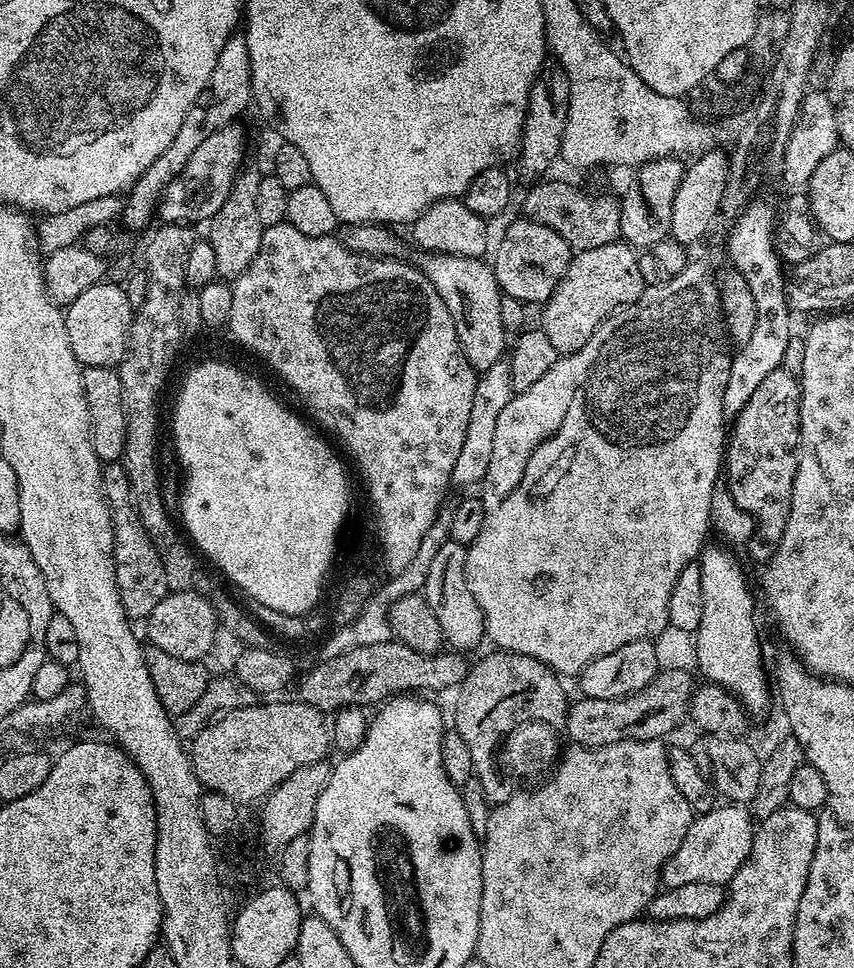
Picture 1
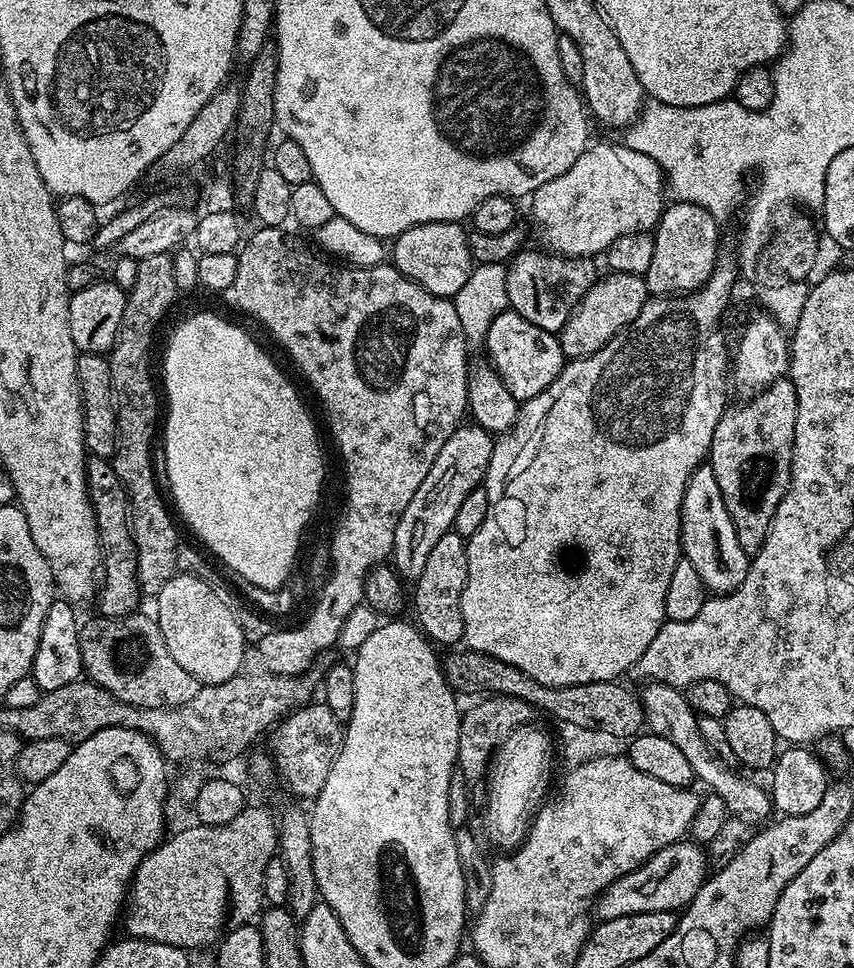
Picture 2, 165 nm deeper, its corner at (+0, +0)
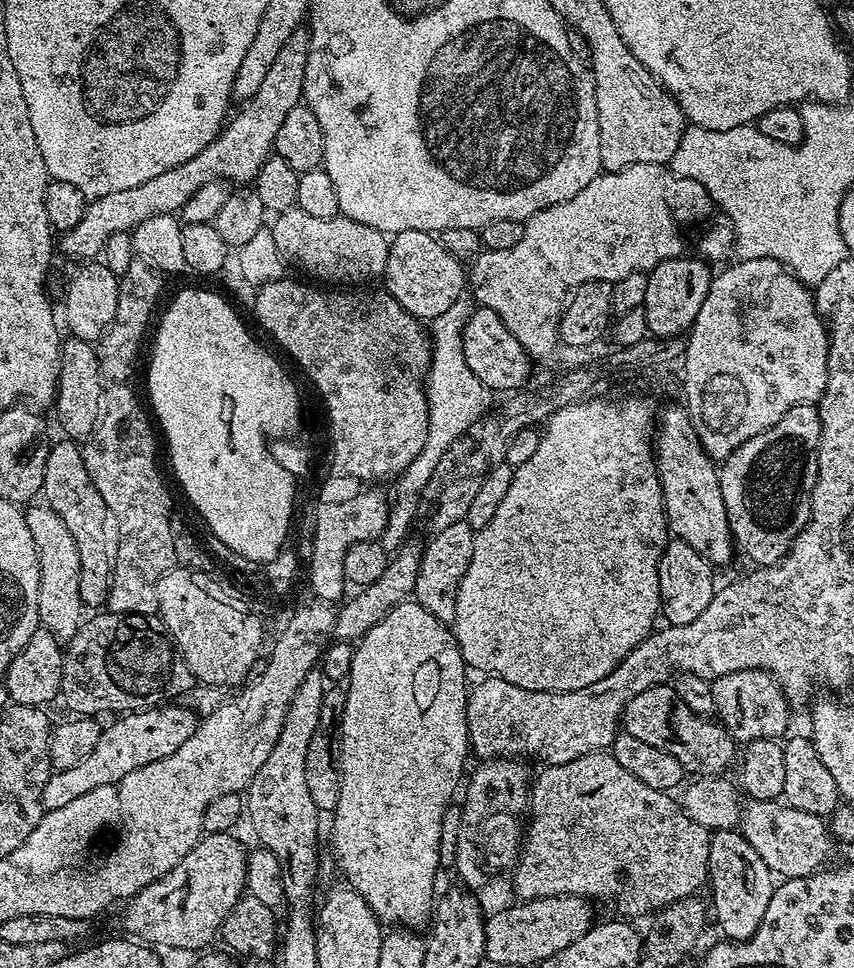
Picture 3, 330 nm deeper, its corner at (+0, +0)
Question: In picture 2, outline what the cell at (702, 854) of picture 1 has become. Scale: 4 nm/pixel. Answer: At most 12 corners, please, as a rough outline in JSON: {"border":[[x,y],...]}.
{"border":[[677,842],[594,901],[597,921],[688,907],[710,872]]}

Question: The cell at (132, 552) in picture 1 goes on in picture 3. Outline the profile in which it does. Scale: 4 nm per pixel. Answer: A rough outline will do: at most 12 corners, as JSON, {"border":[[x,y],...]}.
{"border":[[60,438],[46,458],[43,499],[74,534],[78,590],[107,605],[118,525],[91,480],[66,478]]}

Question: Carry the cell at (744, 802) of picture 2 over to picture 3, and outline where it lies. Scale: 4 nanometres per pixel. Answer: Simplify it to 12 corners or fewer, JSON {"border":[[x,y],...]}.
{"border":[[749,799],[738,831],[777,877],[821,871],[834,841],[821,817]]}

